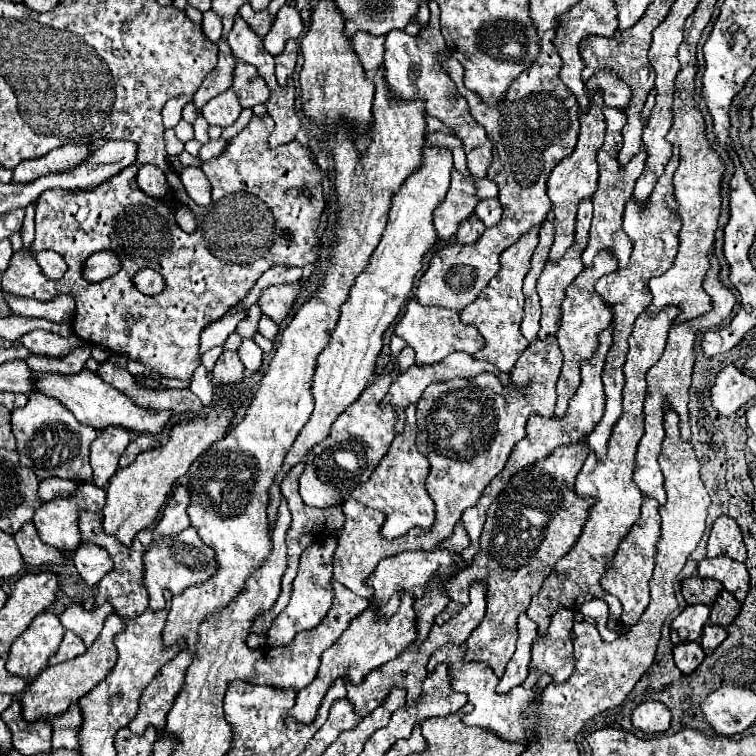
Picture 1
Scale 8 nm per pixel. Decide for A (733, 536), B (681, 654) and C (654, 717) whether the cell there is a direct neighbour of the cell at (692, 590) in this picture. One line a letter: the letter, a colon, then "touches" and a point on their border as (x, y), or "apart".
A: apart
B: apart
C: apart

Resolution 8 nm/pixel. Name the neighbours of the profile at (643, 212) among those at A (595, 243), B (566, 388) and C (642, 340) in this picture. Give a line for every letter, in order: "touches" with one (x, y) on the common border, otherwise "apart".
A: touches (626, 234)
B: touches (602, 296)
C: touches (621, 392)

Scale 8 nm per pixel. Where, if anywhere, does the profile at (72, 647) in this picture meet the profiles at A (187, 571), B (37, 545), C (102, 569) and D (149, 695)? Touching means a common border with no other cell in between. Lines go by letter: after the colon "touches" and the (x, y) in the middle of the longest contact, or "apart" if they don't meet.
A: apart
B: apart
C: apart
D: apart

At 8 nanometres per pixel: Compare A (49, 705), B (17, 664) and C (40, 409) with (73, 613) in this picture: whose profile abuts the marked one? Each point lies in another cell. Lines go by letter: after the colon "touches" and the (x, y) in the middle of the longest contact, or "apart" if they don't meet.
A: touches (100, 631)
B: touches (61, 623)
C: apart

